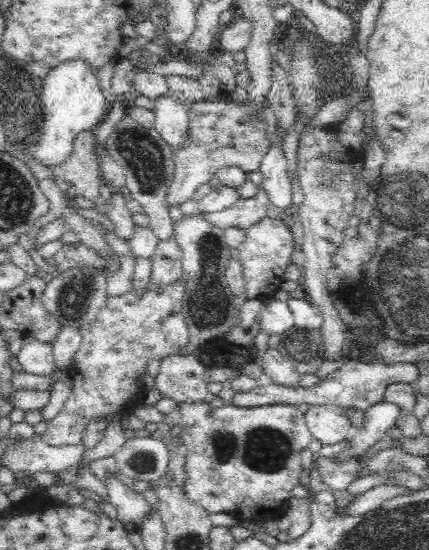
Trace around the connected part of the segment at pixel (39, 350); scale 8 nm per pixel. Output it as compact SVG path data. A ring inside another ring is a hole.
M25 336L17 357L22 370L27 374L47 376L55 370L52 343L39 342L36 338Z

